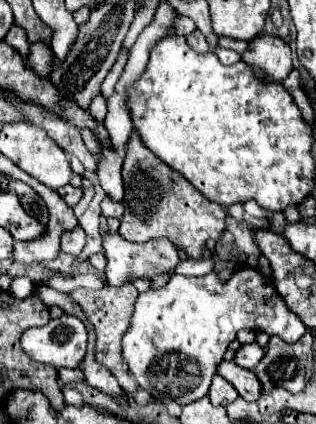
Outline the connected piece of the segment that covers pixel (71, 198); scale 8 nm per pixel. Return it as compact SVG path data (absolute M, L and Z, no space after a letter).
M72 185L60 187L58 193L60 193L60 197L62 197L70 207L74 207L74 205L78 203L78 199L82 197L82 189L76 189L76 187L72 187Z

